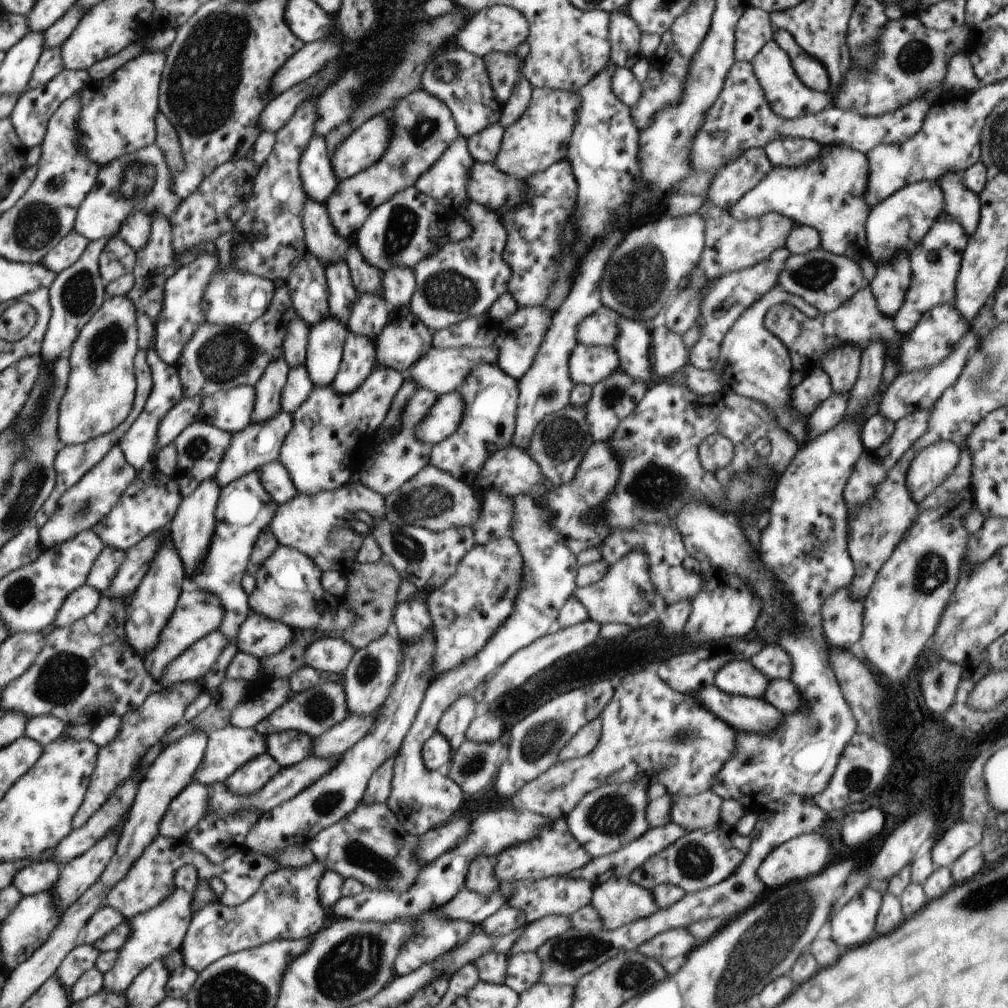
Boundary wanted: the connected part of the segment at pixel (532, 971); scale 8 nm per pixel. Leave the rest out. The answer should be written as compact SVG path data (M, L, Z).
M536 951L509 954L506 958L506 980L504 980L504 984L518 994L523 993L539 982L542 967L543 962Z

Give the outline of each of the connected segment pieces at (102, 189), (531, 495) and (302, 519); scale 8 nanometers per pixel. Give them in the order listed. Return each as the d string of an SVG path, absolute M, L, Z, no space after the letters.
M152 144L140 151L130 151L108 167L101 168L96 186L78 208L74 230L88 241L112 239L120 235L122 226L134 211L140 210L148 215L158 212L170 219L177 212L181 200L174 193L173 174L165 161L165 154Z
M532 490L512 496L512 516L514 524L510 538L518 544L518 552L524 559L523 577L519 584L514 610L506 623L490 638L485 648L454 671L435 679L426 690L417 718L406 734L392 778L392 794L388 806L394 816L410 834L426 834L438 824L446 824L450 816L462 806L465 796L462 790L449 778L438 771L426 769L422 759L424 744L437 732L444 712L463 695L477 696L480 686L491 678L503 663L521 648L532 644L546 635L552 622L557 620L559 610L573 596L575 578L579 569L577 558L568 544L552 524L552 512L546 506L545 491Z
M351 480L335 490L324 490L313 496L296 494L290 502L278 504L268 527L279 544L296 548L308 556L320 571L337 571L347 575L357 564L357 555L364 540L346 526L358 510L364 510L372 518L385 518L385 498Z

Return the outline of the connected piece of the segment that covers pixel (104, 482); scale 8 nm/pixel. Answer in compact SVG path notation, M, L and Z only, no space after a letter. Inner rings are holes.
M114 448L114 452L110 452L110 456L106 456L102 464L98 464L98 468L94 468L94 472L82 480L82 484L74 484L74 488L62 496L62 508L58 508L58 516L52 516L39 528L40 542L44 549L65 544L66 540L74 539L74 536L79 536L86 530L96 530L118 503L120 496L134 483L137 474L126 461L122 450Z

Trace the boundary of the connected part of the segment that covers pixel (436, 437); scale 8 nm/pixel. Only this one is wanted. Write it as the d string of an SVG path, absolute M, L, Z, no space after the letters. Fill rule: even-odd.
M458 390L438 396L436 404L422 422L414 426L414 436L422 444L436 445L456 432L456 428L462 422L464 414L464 400Z

